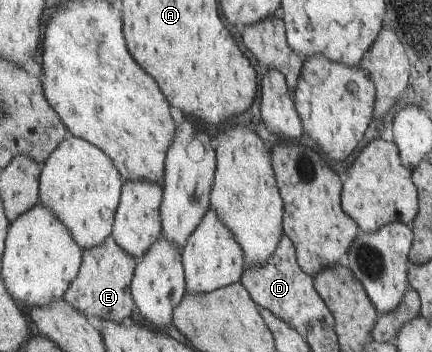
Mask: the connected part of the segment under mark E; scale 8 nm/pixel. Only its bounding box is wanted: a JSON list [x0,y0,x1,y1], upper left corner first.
[64,235,139,322]

